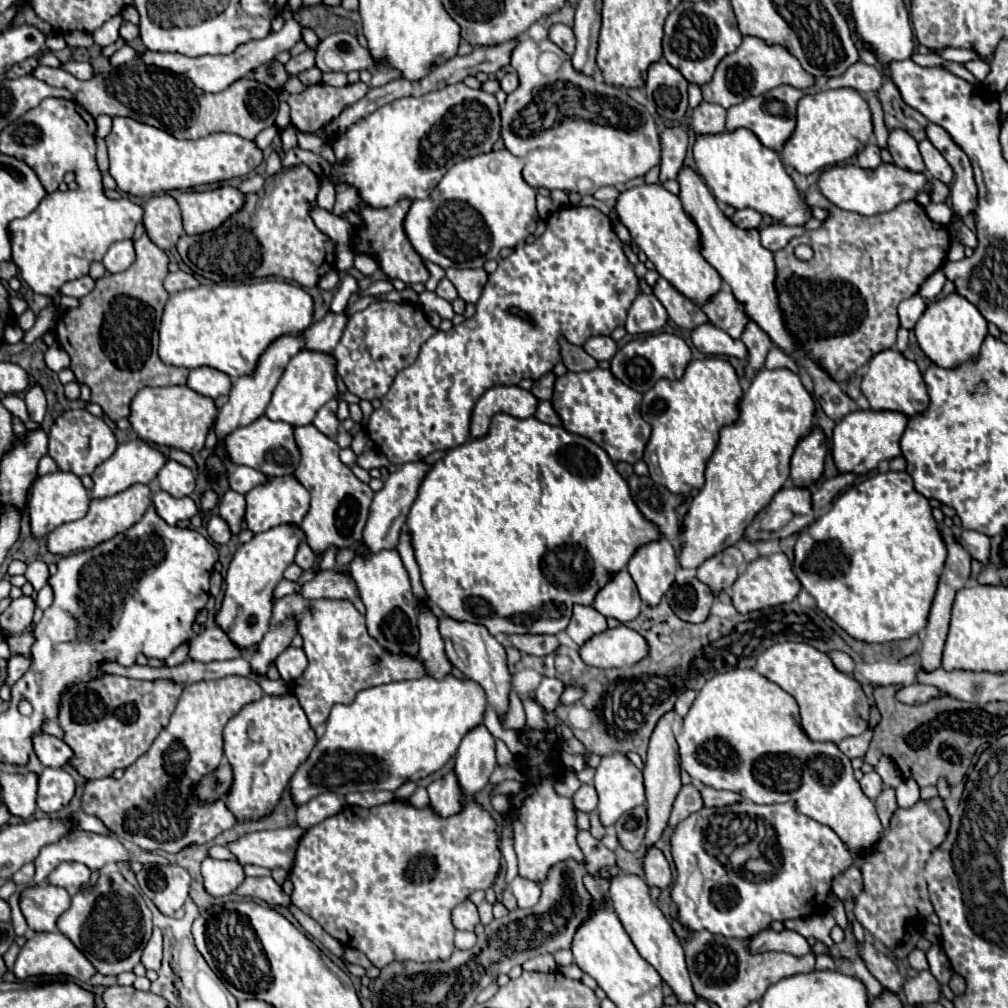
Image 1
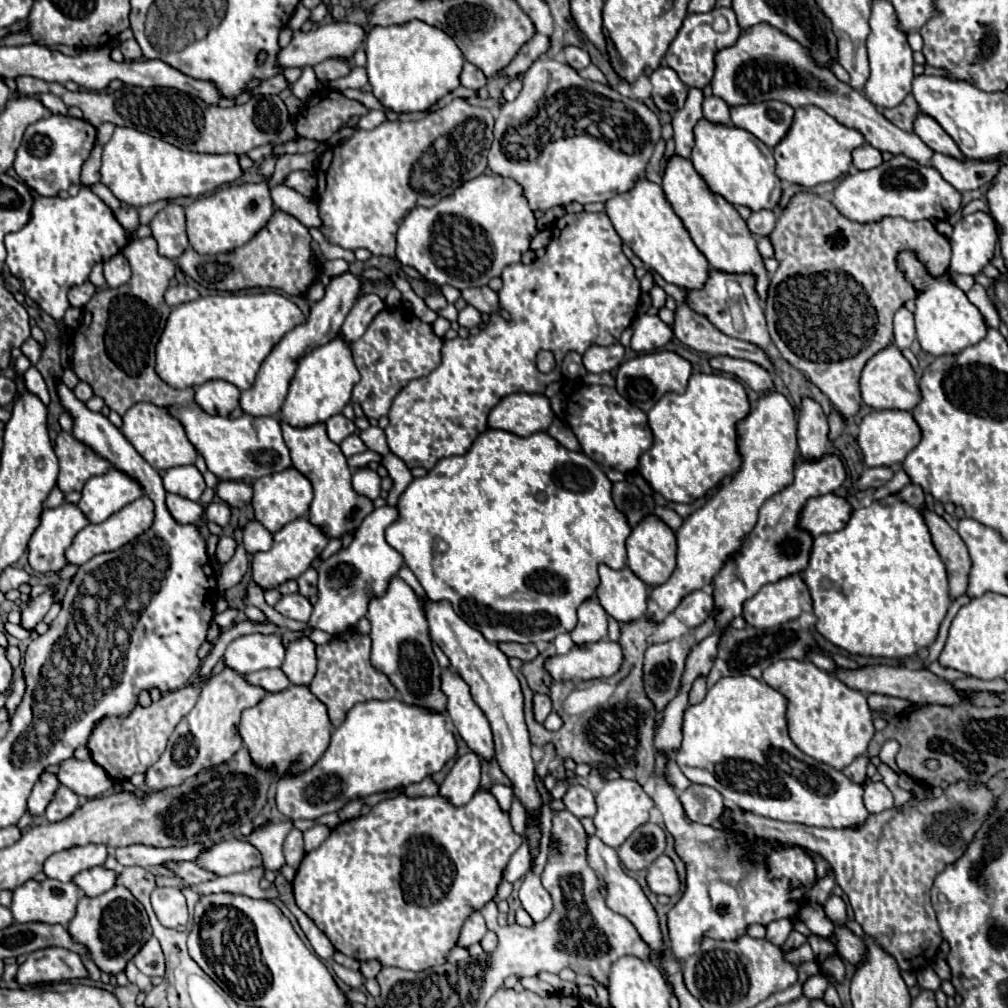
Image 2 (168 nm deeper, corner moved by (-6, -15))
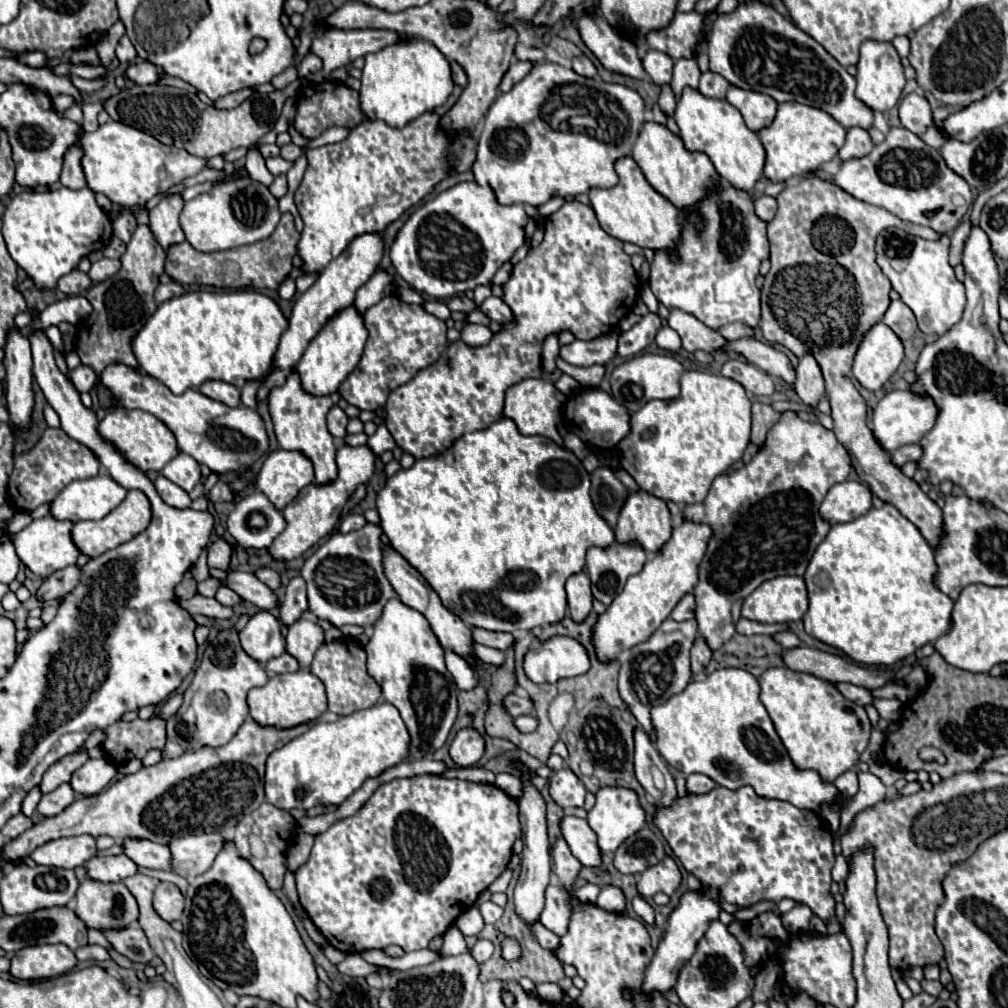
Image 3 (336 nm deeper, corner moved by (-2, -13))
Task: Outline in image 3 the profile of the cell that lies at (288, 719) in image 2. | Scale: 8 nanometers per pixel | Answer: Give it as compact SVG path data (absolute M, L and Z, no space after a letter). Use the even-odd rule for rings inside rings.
M297 670L273 676L265 686L251 688L247 702L251 708L251 718L255 718L255 722L263 722L269 726L283 726L283 728L297 726L299 722L319 720L327 712L325 686L309 670Z

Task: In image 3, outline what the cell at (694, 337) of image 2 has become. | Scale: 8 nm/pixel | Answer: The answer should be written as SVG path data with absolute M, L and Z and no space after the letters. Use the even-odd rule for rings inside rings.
M755 338L731 340L727 348L731 352L741 352L745 358L749 358L757 368L765 370L767 374L779 376L789 384L795 382L795 368L791 366L789 358L781 350L775 350L773 346L767 346Z

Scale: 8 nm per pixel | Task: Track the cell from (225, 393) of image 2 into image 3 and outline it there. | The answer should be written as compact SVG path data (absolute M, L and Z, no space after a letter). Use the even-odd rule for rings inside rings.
M209 380L209 382L201 384L199 390L203 390L203 394L207 394L209 398L215 398L217 402L223 402L227 406L239 406L241 404L239 390L233 384L229 384L229 382Z

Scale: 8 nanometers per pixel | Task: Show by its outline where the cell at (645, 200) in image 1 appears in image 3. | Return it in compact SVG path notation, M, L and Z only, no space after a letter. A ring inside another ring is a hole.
M631 156L617 158L615 172L619 176L617 186L609 190L599 190L599 188L589 190L589 200L601 228L611 236L623 242L633 242L641 248L675 250L681 234L679 210L647 182L643 170L637 166L637 162Z

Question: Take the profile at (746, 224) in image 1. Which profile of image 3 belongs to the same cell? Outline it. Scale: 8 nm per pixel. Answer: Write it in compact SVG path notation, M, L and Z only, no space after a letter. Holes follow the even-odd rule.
M761 196L755 200L755 212L761 220L769 222L773 216L775 216L775 210L777 210L777 200L771 198L771 196Z

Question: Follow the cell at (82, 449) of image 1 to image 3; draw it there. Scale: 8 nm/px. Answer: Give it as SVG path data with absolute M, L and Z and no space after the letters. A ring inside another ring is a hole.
M47 428L33 448L15 458L15 470L7 488L7 504L13 510L31 512L37 506L51 502L51 498L55 498L55 494L59 494L59 490L63 490L69 482L93 478L97 472L99 460L87 446L69 438L61 428Z

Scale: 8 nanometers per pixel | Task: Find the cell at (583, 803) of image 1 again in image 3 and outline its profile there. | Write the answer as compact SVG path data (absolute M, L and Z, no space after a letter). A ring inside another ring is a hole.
M561 768L553 772L553 776L549 778L549 794L561 808L569 808L569 806L583 806L587 790L571 770Z

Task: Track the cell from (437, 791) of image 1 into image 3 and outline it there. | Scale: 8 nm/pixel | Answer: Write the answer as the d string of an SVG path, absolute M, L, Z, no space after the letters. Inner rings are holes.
M463 728L457 732L457 736L451 742L451 758L467 768L475 764L485 752L485 738L475 728Z

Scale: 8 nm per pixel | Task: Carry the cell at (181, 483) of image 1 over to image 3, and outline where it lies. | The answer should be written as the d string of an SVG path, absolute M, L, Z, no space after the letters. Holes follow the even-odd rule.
M179 452L169 464L165 464L163 476L173 480L175 484L179 484L185 492L191 492L195 488L195 484L201 480L199 464L183 452Z

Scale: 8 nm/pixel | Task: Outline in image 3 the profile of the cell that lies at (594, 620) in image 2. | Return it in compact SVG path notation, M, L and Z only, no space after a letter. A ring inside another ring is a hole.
M581 570L569 576L565 582L565 592L567 592L567 608L569 608L571 618L575 622L583 622L585 616L591 612L591 602L593 602L587 572Z

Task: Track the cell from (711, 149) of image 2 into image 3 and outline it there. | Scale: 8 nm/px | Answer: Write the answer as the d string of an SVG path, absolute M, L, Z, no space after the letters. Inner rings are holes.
M685 86L675 108L675 122L679 126L679 136L683 138L687 150L699 150L709 156L715 170L731 186L751 192L755 182L763 174L765 150L759 136L747 128L741 112L721 98L707 98L699 90Z

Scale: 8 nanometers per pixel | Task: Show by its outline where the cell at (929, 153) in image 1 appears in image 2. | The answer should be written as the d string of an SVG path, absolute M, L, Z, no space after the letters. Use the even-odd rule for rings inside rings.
M937 152L931 158L931 168L935 168L959 192L987 186L991 184L991 176L995 176L995 164L979 164L977 160L973 160L971 166L971 162L951 160L951 156L943 156Z

